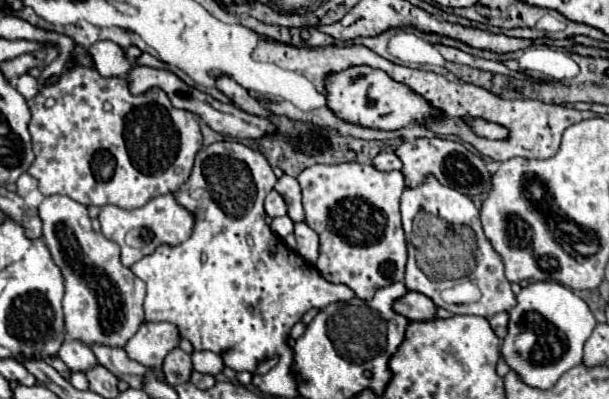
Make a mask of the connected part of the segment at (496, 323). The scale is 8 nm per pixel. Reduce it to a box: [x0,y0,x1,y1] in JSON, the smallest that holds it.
[488,313,508,339]

